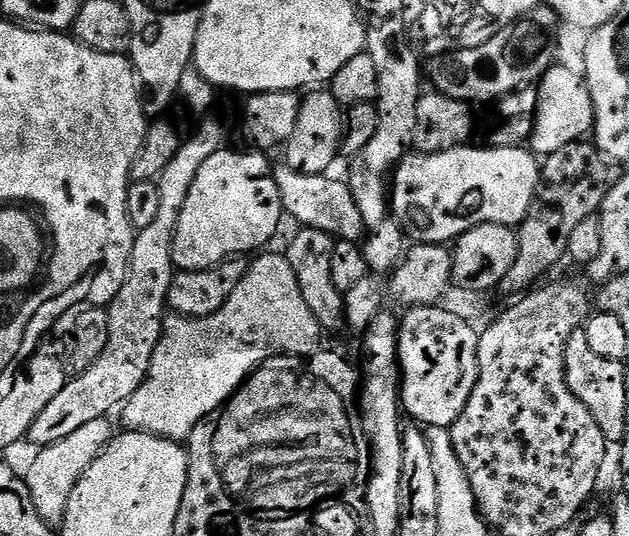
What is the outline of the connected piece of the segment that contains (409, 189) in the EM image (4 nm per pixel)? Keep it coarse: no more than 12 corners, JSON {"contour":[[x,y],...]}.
{"contour":[[488,145],[413,153],[393,216],[418,244],[516,228],[538,156]]}

